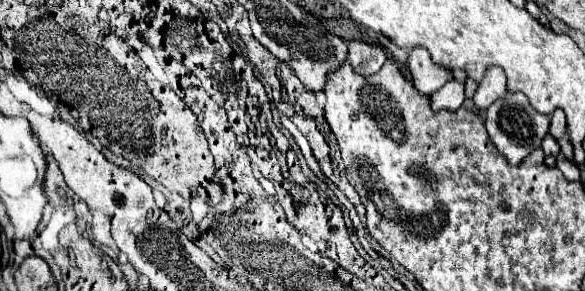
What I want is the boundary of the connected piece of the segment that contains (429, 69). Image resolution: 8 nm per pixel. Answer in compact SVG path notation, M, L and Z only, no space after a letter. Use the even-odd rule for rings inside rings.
M412 48L408 54L408 68L412 72L414 86L422 94L432 94L438 88L442 88L448 80L452 80L452 74L448 68L438 66L432 62L430 54L422 48Z

